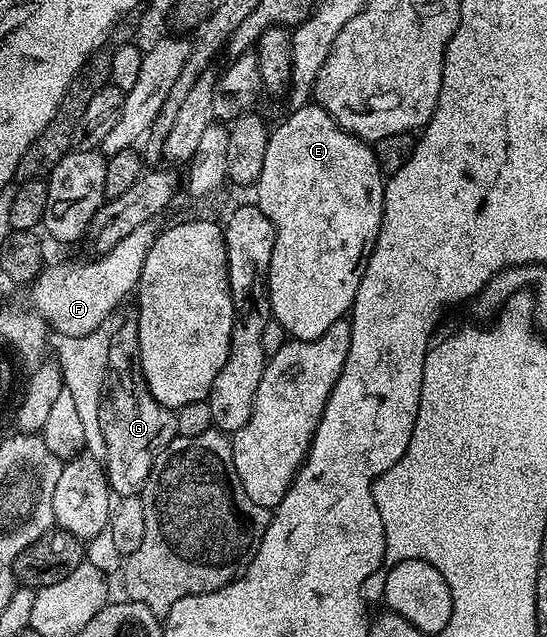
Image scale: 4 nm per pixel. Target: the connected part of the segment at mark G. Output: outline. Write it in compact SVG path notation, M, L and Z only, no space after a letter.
M138 322L123 323L110 332L105 398L100 409L105 437L107 484L116 496L139 495L155 458L177 438L177 421L172 408L161 405L149 393L139 364Z

